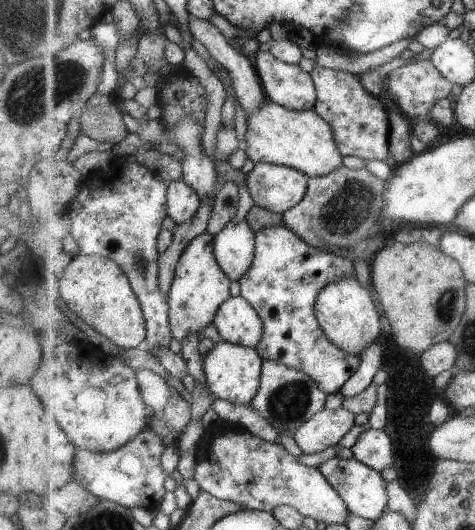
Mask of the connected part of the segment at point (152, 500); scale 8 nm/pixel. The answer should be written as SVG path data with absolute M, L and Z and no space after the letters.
M147 428L125 447L112 452L92 452L77 447L73 458L73 481L102 500L109 500L126 508L142 508L151 512L160 507L165 494L167 472L163 468L163 454L167 450L163 436Z

